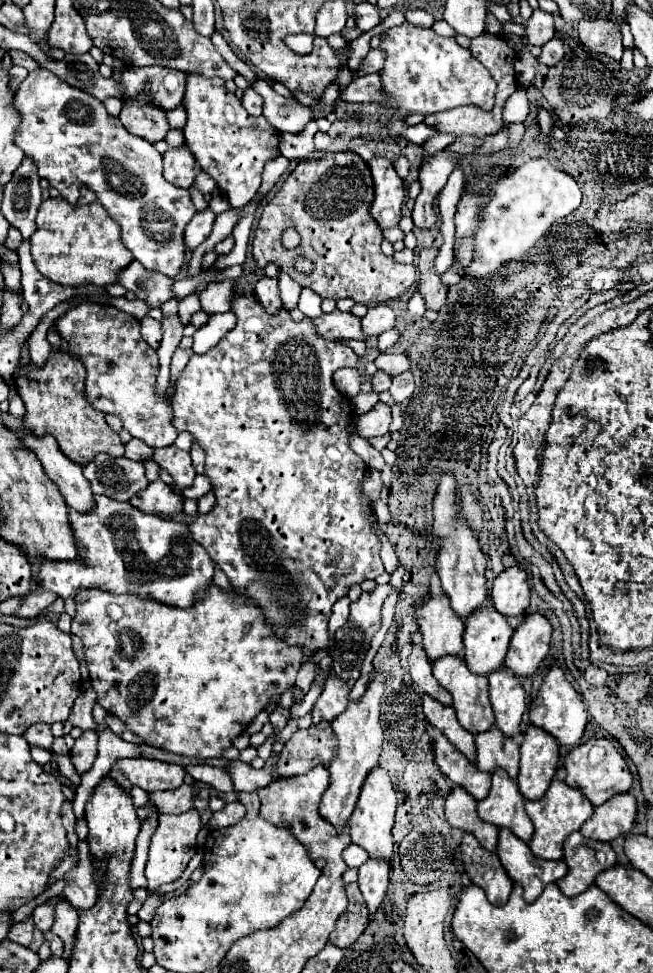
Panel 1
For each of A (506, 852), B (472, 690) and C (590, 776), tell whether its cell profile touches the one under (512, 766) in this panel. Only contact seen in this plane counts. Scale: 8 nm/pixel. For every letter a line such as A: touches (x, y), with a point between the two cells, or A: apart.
A: apart
B: touches (484, 731)
C: apart

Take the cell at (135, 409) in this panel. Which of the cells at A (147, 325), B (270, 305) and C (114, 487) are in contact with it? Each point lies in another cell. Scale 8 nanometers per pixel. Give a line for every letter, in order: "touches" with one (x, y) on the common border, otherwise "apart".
A: touches (143, 338)
B: apart
C: apart

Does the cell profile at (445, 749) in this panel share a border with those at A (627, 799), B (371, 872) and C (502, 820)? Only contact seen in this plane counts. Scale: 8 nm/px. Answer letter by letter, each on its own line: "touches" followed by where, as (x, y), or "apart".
A: apart
B: apart
C: touches (489, 788)

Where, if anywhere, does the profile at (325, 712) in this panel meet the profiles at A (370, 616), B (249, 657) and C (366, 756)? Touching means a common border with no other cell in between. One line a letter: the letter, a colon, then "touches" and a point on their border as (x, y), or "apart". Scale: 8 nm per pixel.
A: touches (342, 678)
B: apart
C: touches (340, 714)

